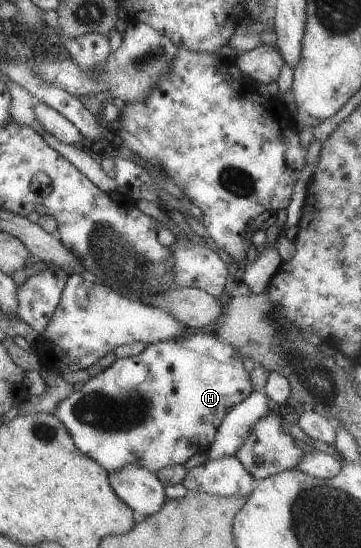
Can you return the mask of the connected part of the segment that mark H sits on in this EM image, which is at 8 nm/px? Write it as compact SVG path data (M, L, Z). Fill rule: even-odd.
M198 331L198 333L189 333L187 337L178 337L176 339L168 339L168 341L160 341L160 343L151 343L146 345L144 351L140 351L136 355L131 355L125 358L116 358L110 367L106 367L104 371L100 371L96 375L91 376L84 384L76 386L73 392L60 400L56 405L56 411L52 415L66 427L70 437L76 446L76 449L81 454L88 455L100 467L103 467L107 473L118 471L120 467L128 465L128 463L136 463L148 469L152 473L166 466L183 464L187 459L190 459L197 451L204 453L205 449L213 440L216 428L220 425L222 418L236 403L243 400L250 392L252 392L252 383L246 369L242 367L243 359L234 351L234 347L230 347L228 343L209 331Z

